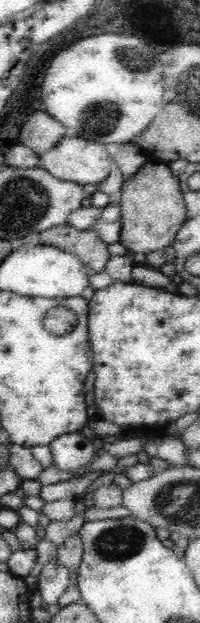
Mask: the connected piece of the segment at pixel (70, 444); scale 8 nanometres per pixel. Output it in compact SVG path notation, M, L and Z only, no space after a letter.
M81 431L59 436L47 446L53 455L53 467L73 473L82 471L92 459L96 449L92 440L84 436Z

